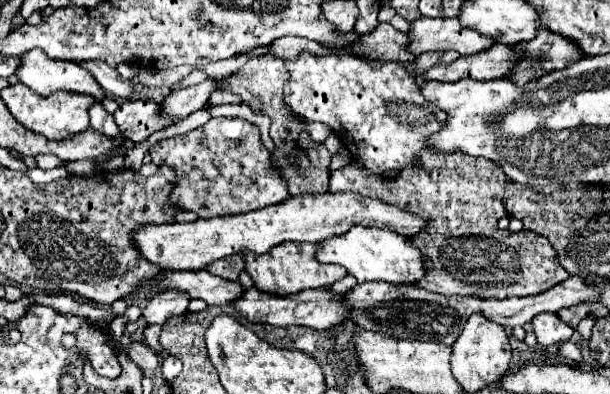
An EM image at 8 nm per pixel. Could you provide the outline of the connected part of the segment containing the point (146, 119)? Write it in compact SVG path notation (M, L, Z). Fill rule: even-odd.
M125 100L119 104L115 116L115 122L121 130L123 138L129 138L133 142L143 142L147 136L163 128L163 120L155 116L155 108L159 108L153 100Z

